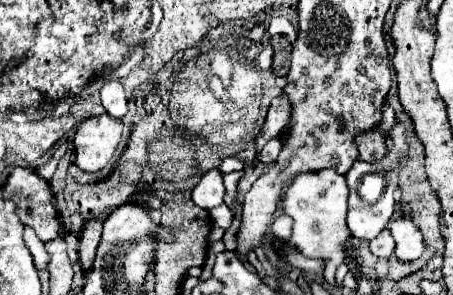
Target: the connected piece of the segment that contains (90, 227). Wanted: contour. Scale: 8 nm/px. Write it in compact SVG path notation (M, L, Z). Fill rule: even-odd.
M90 218L84 224L84 230L80 234L80 250L78 250L80 252L80 264L84 270L90 268L90 264L94 262L94 252L96 252L100 234L102 234L102 220Z

